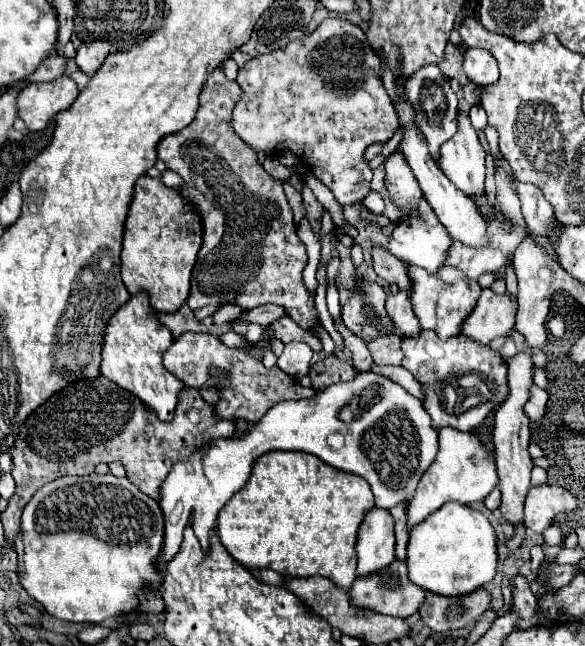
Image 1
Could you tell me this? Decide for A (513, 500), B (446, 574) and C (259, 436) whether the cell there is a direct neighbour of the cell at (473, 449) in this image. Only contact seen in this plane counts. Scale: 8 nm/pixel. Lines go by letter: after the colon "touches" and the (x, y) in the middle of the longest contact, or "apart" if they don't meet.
A: touches (496, 469)
B: touches (438, 509)
C: touches (427, 467)

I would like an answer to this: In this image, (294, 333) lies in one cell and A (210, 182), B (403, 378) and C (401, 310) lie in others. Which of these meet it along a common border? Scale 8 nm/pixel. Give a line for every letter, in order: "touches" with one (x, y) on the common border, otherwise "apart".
A: touches (300, 326)
B: apart
C: apart

